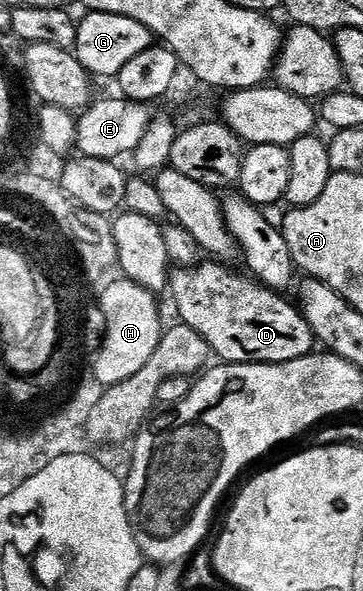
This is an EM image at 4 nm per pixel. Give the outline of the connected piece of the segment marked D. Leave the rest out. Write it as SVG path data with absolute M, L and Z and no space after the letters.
M202 260L196 266L175 269L168 292L174 296L181 325L200 332L211 351L226 364L291 362L311 353L316 339L301 309L279 291L269 290L242 274L217 260Z

